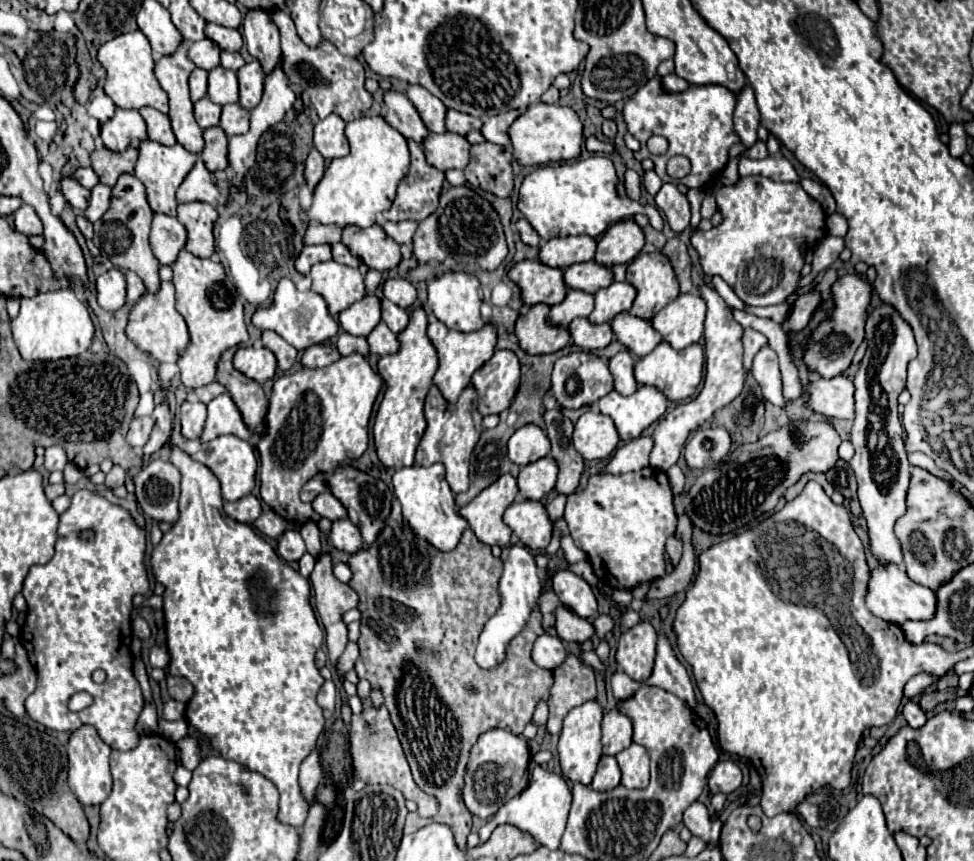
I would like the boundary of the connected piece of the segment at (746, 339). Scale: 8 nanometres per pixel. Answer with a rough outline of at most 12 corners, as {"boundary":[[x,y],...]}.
{"boundary":[[744,329],[744,367],[752,367],[754,353],[768,339],[754,329]]}

